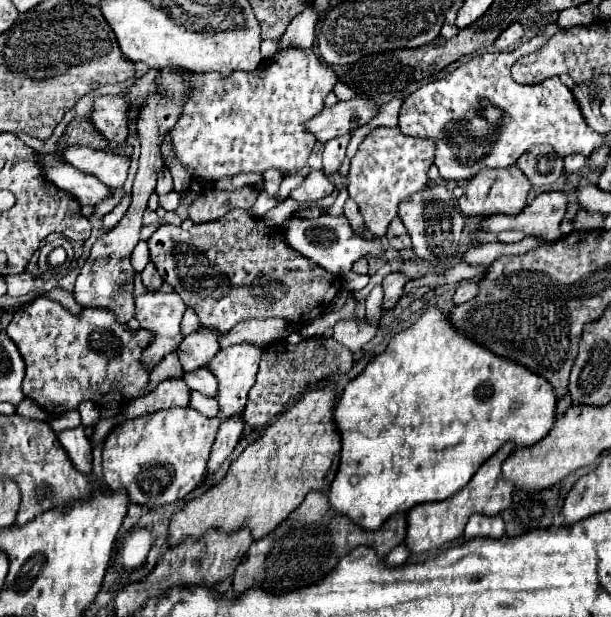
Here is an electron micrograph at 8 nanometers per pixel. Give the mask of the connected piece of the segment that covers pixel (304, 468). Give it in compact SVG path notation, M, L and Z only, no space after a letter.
M334 387L310 391L268 425L264 433L232 461L226 477L218 485L186 503L186 507L172 517L168 545L178 545L188 537L200 539L210 529L234 533L242 527L250 529L254 541L258 541L274 531L310 491L328 493L340 463L340 435L332 417L336 403L334 393Z

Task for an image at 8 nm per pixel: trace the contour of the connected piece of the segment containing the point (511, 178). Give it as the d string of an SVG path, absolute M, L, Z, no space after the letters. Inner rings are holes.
M518 167L506 169L486 169L480 171L474 179L464 187L464 195L458 201L458 207L464 217L490 217L490 215L516 215L526 205L526 195L530 191L530 183Z

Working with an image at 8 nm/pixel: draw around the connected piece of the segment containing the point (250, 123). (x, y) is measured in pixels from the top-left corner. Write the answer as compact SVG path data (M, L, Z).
M280 49L276 57L266 59L256 71L234 71L228 77L218 73L192 75L192 83L182 115L172 127L172 151L182 163L190 177L202 181L218 181L224 177L234 177L242 173L264 173L266 169L278 169L282 175L292 175L302 171L312 147L318 139L306 131L306 123L324 109L324 97L338 83L334 69L318 61L316 53L302 49Z

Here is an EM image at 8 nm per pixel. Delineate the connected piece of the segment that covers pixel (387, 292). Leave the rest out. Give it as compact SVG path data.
M390 273L390 275L384 277L382 281L384 291L383 309L390 310L398 303L400 293L402 293L402 287L404 287L404 283L406 283L408 279L410 279L410 277L406 277L406 275L402 275L402 273Z

